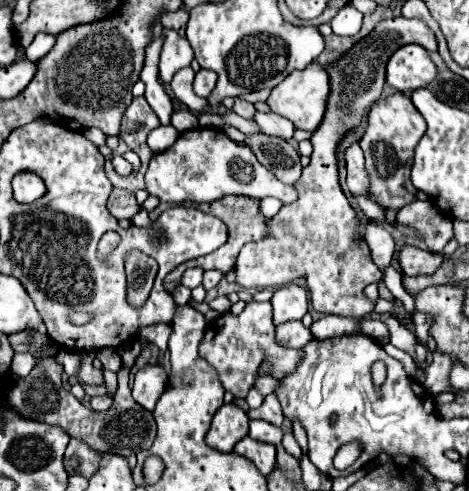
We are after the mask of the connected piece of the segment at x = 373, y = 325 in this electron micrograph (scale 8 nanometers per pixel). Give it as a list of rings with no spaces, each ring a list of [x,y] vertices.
[[[361,320],[360,329],[362,334],[372,337],[372,339],[389,337],[389,331],[381,320]]]

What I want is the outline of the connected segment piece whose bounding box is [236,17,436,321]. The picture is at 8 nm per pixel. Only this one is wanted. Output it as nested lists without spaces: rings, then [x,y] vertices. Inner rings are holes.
[[[394,17],[384,19],[376,29],[346,51],[338,61],[326,65],[330,75],[330,95],[320,127],[312,133],[312,161],[302,169],[302,177],[294,183],[298,199],[284,205],[272,219],[268,219],[268,233],[262,241],[244,245],[236,261],[236,283],[240,287],[278,287],[298,277],[306,277],[312,307],[324,315],[340,315],[360,321],[374,309],[374,303],[364,297],[364,287],[378,283],[382,273],[368,253],[368,243],[360,237],[360,221],[348,203],[338,181],[338,145],[342,137],[356,129],[368,109],[380,99],[384,91],[384,69],[370,69],[370,45],[384,61],[396,49],[408,43],[418,43],[426,51],[436,51],[436,37],[426,23],[418,19]]]

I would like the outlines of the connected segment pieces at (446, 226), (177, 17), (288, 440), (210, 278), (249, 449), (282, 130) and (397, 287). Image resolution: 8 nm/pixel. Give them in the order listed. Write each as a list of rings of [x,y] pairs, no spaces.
[[[416,200],[412,205],[404,205],[404,209],[398,211],[396,221],[402,225],[414,227],[424,235],[424,243],[432,253],[442,253],[444,245],[452,239],[452,219],[444,217],[440,211],[436,211],[436,205],[432,201]]]
[[[182,8],[172,13],[162,13],[161,24],[165,28],[176,30],[180,36],[186,37],[185,30],[189,20],[189,13]]]
[[[284,421],[284,425],[286,425],[286,433],[284,433],[284,439],[282,439],[282,445],[284,445],[284,449],[288,449],[290,453],[294,453],[294,457],[296,459],[300,459],[302,457],[302,449],[300,449],[300,445],[296,443],[296,439],[294,439],[294,433],[292,433],[292,421]]]
[[[204,271],[204,283],[202,283],[202,287],[204,287],[206,291],[214,289],[214,287],[220,283],[222,277],[224,277],[224,273],[220,273],[220,271]]]
[[[244,437],[242,441],[236,443],[234,451],[248,457],[252,463],[256,463],[256,467],[260,469],[262,475],[268,475],[276,465],[276,447],[274,445]]]
[[[256,113],[254,121],[256,121],[260,133],[264,133],[264,135],[282,137],[282,139],[286,139],[286,141],[292,139],[294,125],[292,125],[288,119],[276,115],[276,113]]]
[[[394,267],[386,269],[386,285],[388,285],[388,289],[390,289],[395,299],[401,300],[406,311],[410,311],[410,313],[416,312],[414,299],[406,292],[402,285],[402,274],[396,271]]]

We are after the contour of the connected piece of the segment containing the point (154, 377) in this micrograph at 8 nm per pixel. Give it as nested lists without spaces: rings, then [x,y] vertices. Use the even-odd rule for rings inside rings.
[[[144,365],[134,375],[132,385],[132,397],[138,401],[144,409],[154,411],[156,401],[166,389],[166,371],[160,365]]]

